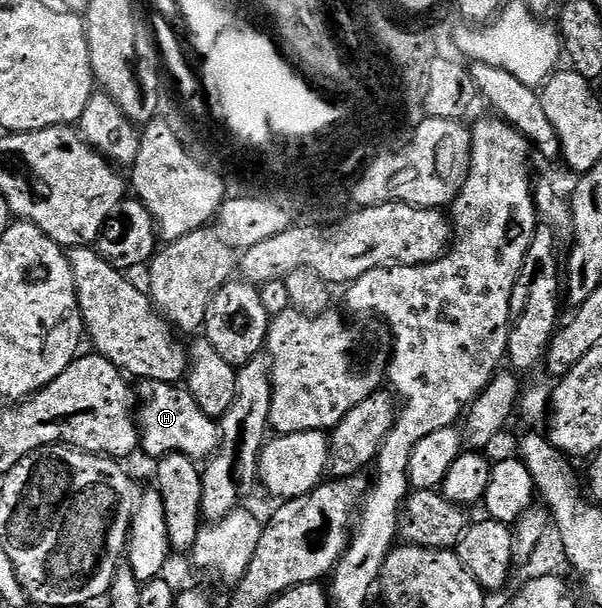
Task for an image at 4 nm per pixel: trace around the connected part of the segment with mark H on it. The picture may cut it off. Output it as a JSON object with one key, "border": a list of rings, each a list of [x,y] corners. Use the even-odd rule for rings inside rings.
{"border":[[[151,382],[142,387],[139,390],[143,399],[139,406],[140,449],[146,450],[153,460],[160,460],[166,454],[186,454],[194,460],[212,458],[221,444],[220,425],[203,412],[188,389],[168,382]]]}

